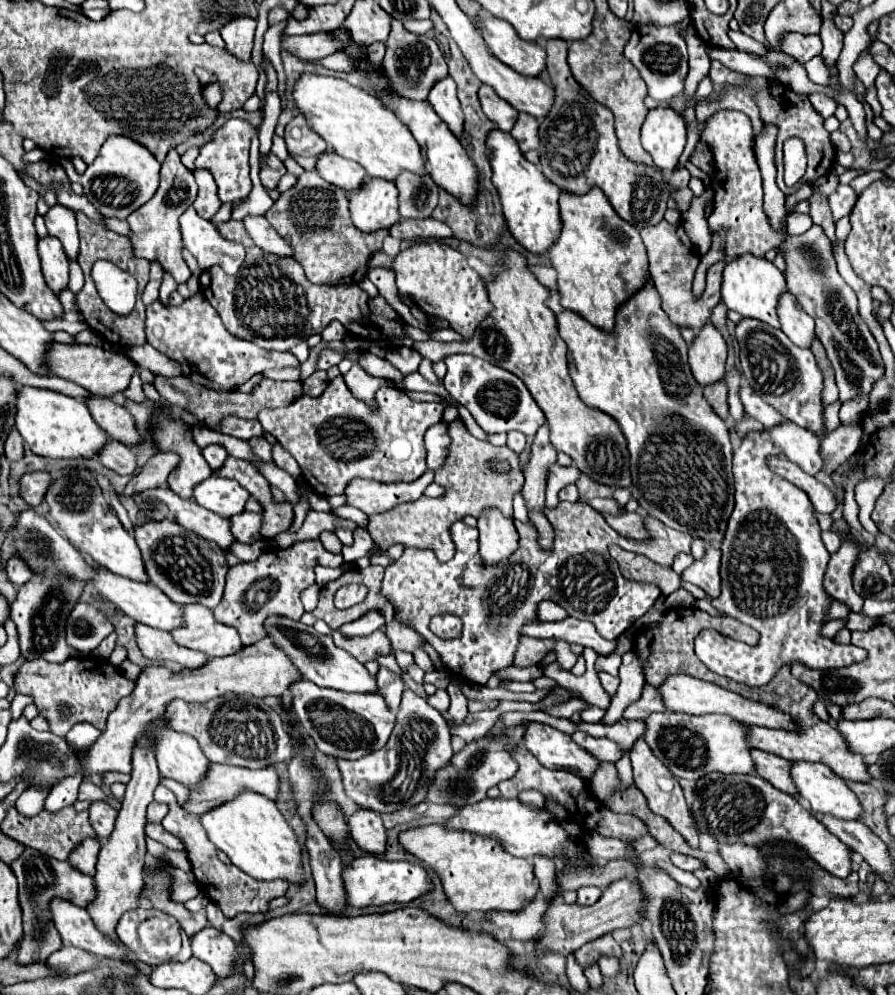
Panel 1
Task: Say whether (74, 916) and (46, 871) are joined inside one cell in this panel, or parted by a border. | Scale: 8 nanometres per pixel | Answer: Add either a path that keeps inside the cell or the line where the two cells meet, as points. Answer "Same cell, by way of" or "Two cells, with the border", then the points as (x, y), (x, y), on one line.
Two cells, with the border (63, 943), (54, 922), (51, 920), (49, 910), (51, 898), (62, 897), (62, 899), (74, 902), (74, 905), (78, 905), (78, 907), (85, 907)

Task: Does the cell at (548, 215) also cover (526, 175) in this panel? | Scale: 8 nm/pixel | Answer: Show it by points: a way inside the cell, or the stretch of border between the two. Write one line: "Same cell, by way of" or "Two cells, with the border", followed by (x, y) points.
Same cell, by way of (537, 194)

